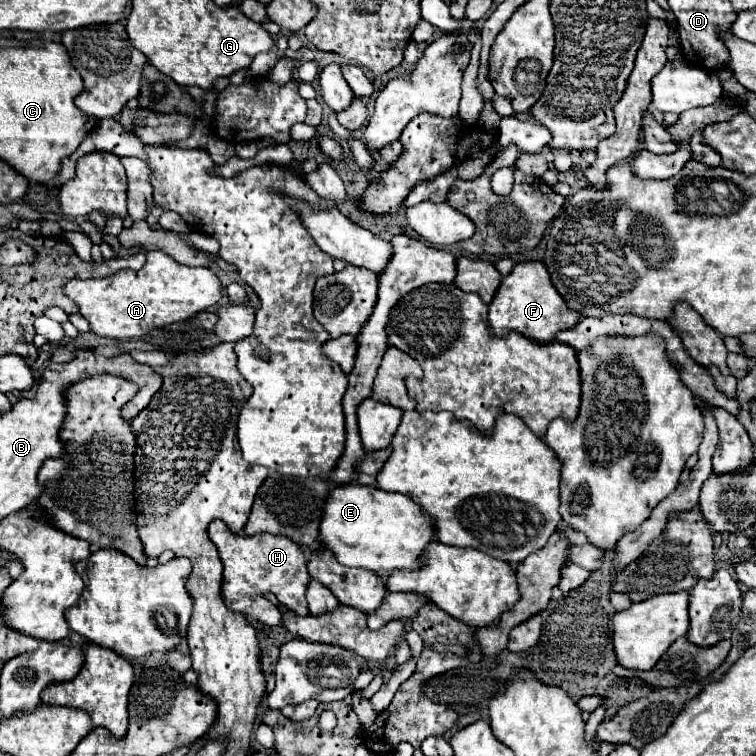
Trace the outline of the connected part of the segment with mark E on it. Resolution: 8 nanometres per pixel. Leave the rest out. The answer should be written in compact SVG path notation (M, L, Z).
M359 483L337 485L327 499L321 519L321 541L335 553L337 561L347 567L363 567L375 573L419 569L425 545L433 539L437 539L435 523L415 501L401 493L389 493Z

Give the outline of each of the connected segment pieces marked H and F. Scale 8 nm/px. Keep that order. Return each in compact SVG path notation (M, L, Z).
M215 519L209 525L209 539L219 549L219 557L223 561L223 601L225 605L235 613L245 613L247 619L255 619L263 625L279 625L281 623L281 611L259 595L259 591L271 591L279 603L297 615L309 615L307 601L305 601L305 589L311 581L307 573L307 559L301 551L301 547L291 541L289 537L279 535L239 535L229 531L229 527Z
M527 261L517 263L515 269L503 277L491 305L489 305L489 325L497 335L507 335L517 331L535 343L553 343L559 331L573 329L581 321L579 313L573 313L563 297L553 289L551 277L543 263Z

